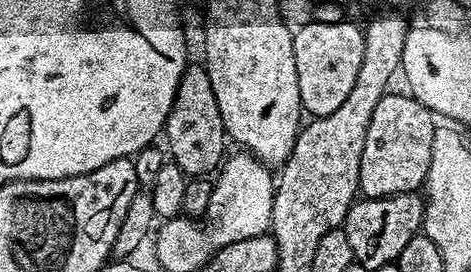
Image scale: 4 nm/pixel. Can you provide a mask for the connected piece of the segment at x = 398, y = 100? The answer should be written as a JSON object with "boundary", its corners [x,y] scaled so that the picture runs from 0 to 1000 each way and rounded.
{"boundary":[[[824,342],[800,371],[792,430],[783,445],[783,489],[775,489],[775,548],[766,548],[766,621],[762,625],[762,717],[783,732],[834,724],[870,702],[887,706],[904,676],[911,592],[919,577],[919,489],[928,463],[926,426],[894,371],[868,342],[837,349]]]}

